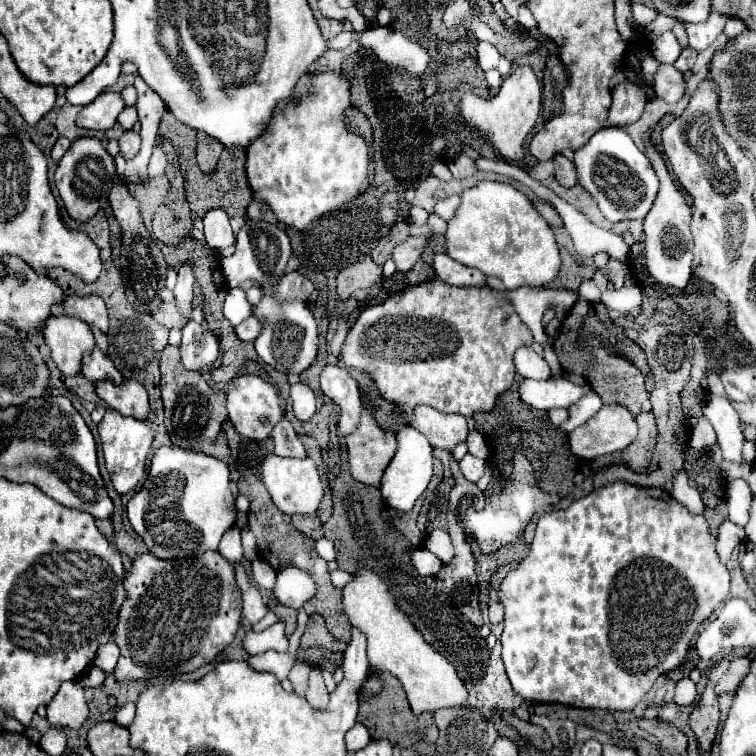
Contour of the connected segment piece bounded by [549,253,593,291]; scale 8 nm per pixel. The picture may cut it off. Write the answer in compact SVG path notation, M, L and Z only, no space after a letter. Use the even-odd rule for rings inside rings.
M561 253L561 271L555 277L555 281L549 283L549 287L565 287L577 291L579 285L591 277L593 277L593 267L577 265L571 253Z

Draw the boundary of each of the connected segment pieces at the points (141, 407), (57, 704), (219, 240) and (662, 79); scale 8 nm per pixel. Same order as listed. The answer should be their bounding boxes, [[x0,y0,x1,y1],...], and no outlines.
[[95,379,149,421],[47,679,89,729],[203,209,235,249],[654,64,687,103]]

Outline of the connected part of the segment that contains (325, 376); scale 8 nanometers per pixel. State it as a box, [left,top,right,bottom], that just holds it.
[321,365,361,435]

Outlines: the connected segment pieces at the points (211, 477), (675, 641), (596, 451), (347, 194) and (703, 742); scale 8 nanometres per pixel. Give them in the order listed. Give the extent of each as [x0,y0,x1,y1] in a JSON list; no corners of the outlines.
[[127,447,235,559],[501,481,729,711],[569,403,637,459],[245,71,369,231],[689,689,719,755]]

